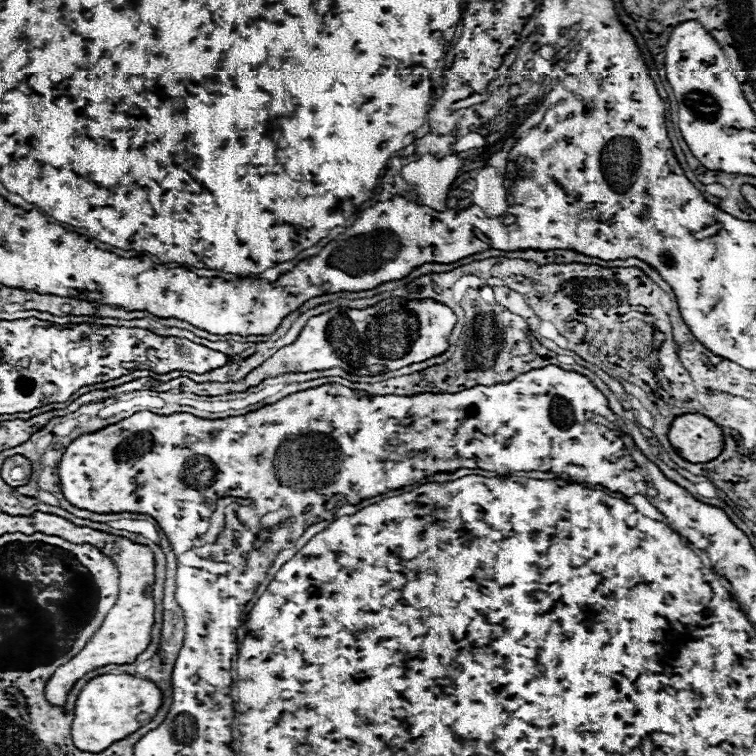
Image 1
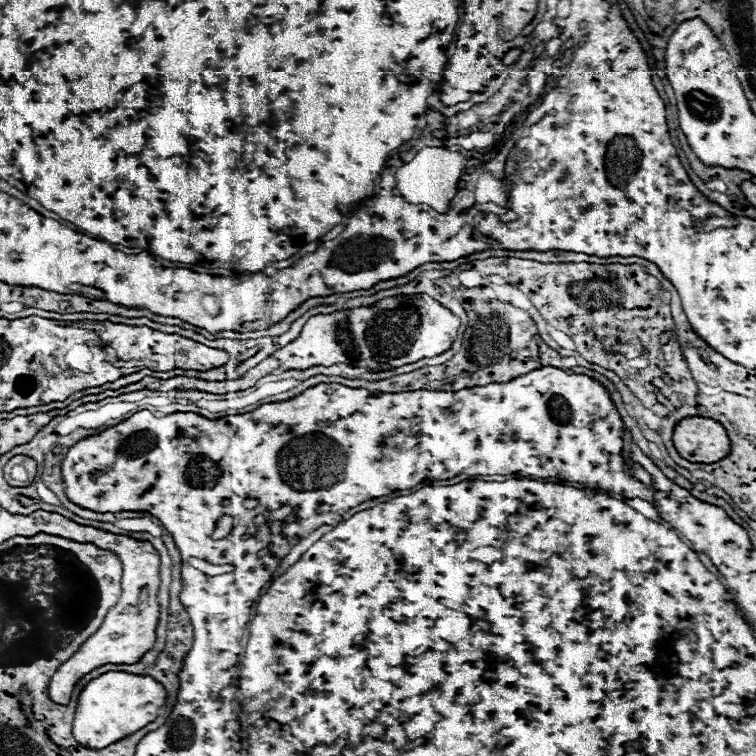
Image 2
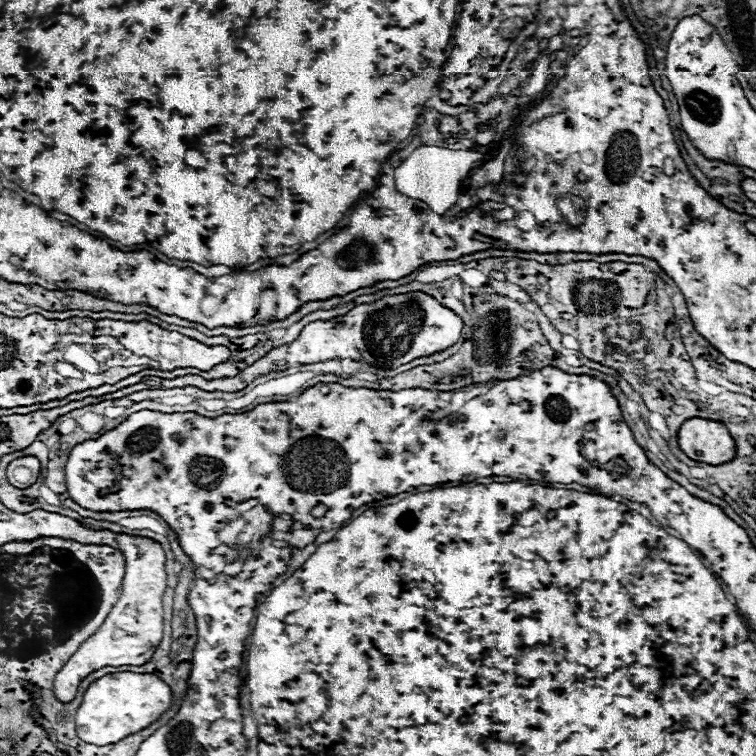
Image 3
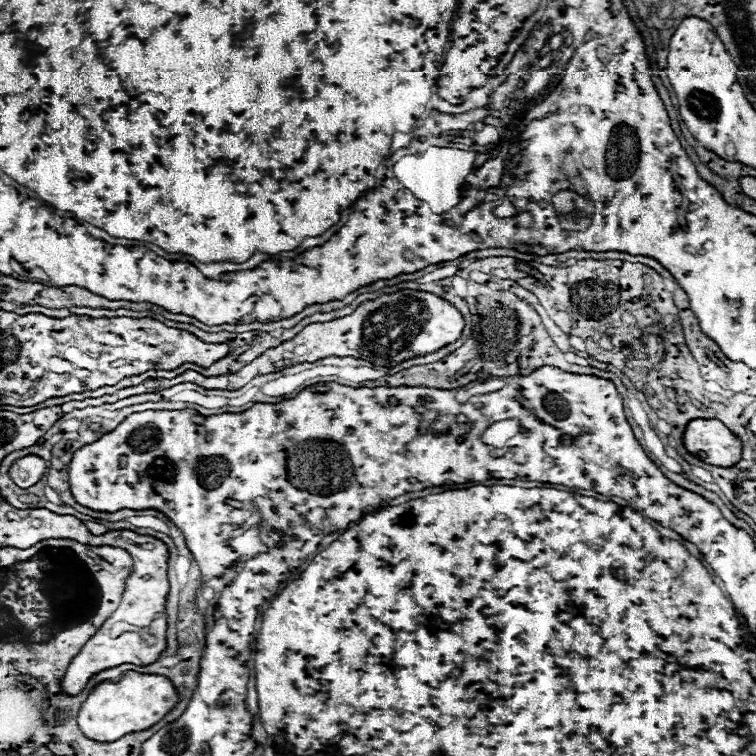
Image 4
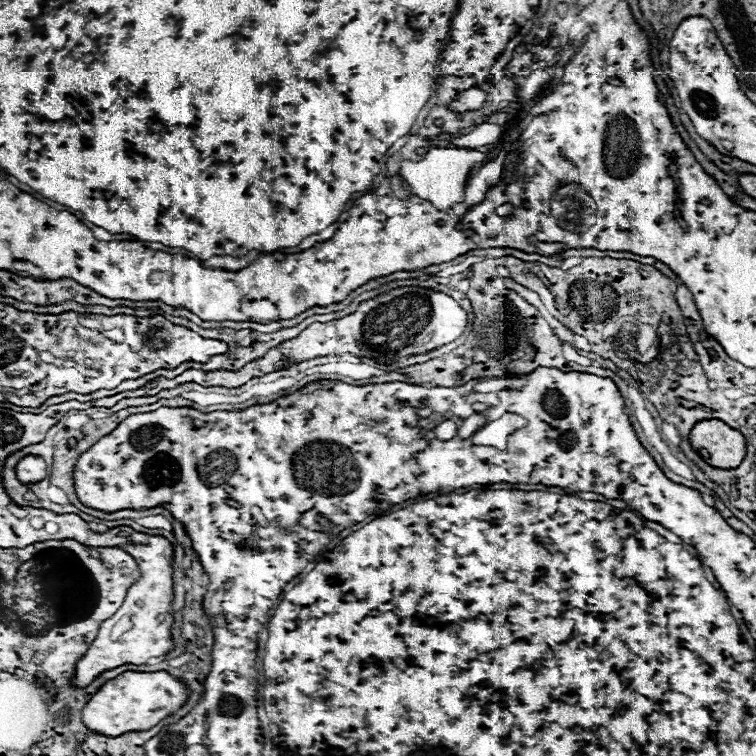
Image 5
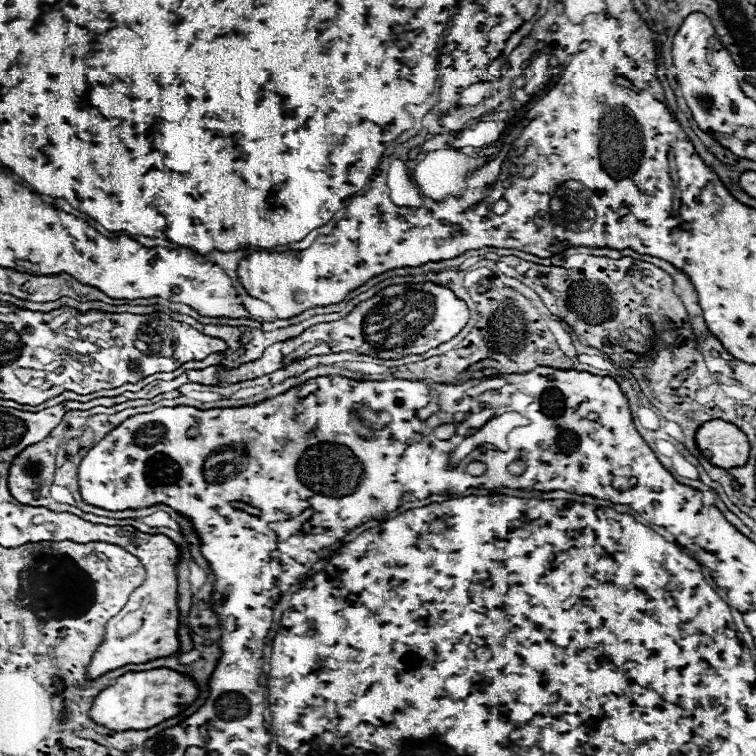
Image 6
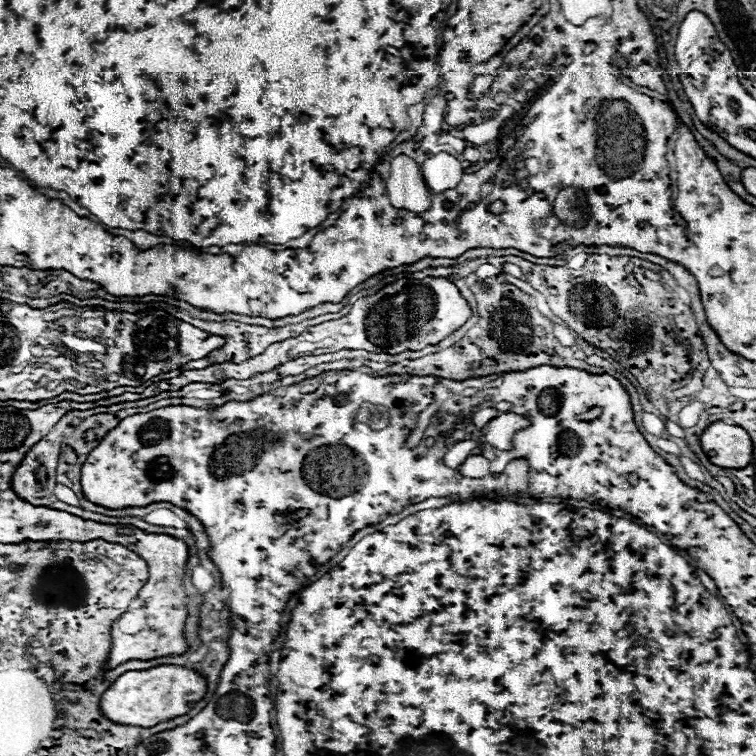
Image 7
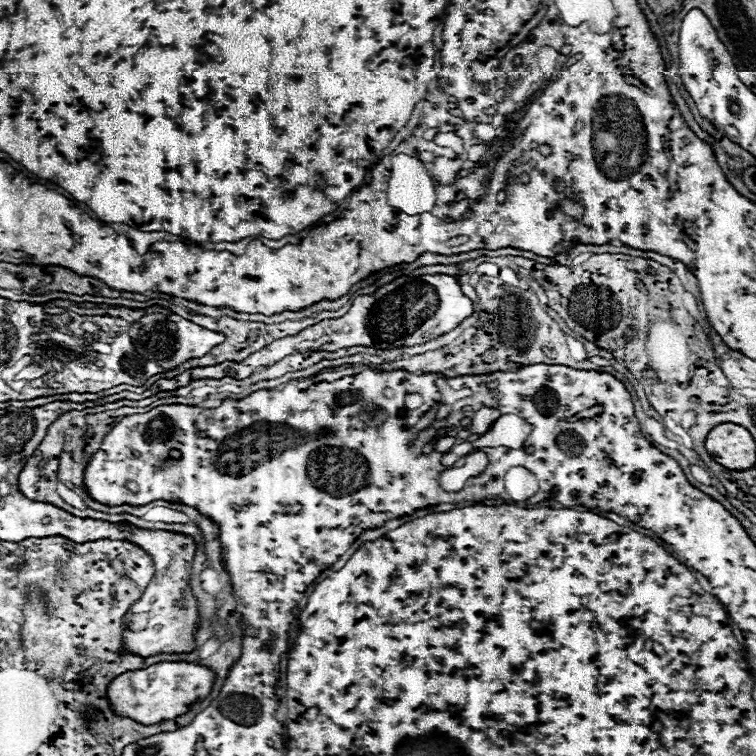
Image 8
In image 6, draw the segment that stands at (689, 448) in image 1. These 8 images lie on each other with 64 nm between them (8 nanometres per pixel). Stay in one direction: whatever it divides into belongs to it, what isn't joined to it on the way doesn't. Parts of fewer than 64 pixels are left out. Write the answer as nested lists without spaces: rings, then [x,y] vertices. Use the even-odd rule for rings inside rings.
[[[710,420],[696,432],[696,444],[712,466],[736,468],[748,462],[748,436],[734,424]]]

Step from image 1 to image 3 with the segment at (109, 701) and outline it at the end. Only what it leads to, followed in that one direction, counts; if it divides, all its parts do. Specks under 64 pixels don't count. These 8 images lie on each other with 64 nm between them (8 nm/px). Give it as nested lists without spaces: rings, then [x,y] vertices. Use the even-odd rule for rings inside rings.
[[[120,672],[96,680],[84,694],[76,712],[76,734],[80,740],[96,746],[114,744],[128,734],[140,732],[156,722],[172,706],[172,690],[154,674]]]

